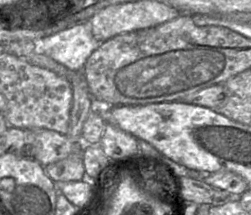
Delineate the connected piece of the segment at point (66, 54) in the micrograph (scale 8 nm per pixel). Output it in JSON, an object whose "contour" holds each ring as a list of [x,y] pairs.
{"contour":[[[89,20],[34,41],[37,53],[45,54],[76,72],[82,72],[87,59],[101,43],[104,42],[93,37]]]}

